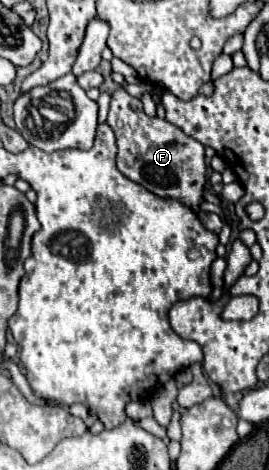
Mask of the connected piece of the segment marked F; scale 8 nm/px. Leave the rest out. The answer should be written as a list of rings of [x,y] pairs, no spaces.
[[[122,86],[112,94],[108,126],[114,130],[118,140],[116,166],[128,180],[144,186],[160,198],[176,200],[192,212],[200,212],[206,190],[206,160],[204,146],[198,140],[190,138],[168,120],[146,116],[142,102],[130,96]]]

